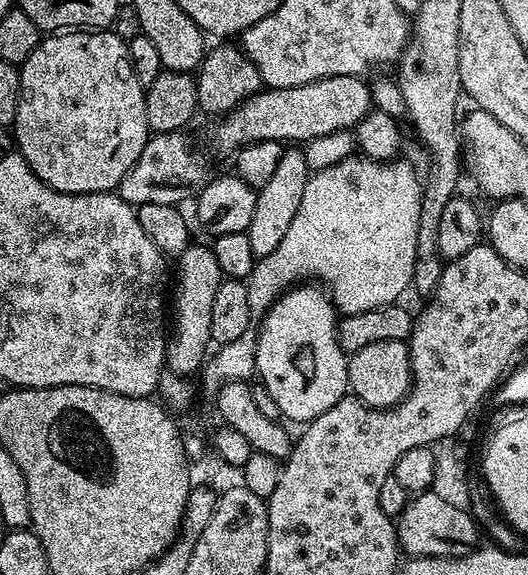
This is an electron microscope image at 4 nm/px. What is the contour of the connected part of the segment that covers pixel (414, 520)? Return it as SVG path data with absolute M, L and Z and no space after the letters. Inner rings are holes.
M432 490L415 494L410 503L396 520L399 548L407 556L423 559L424 557L448 557L455 559L467 555L479 546L480 527L471 512L464 508L451 506Z

